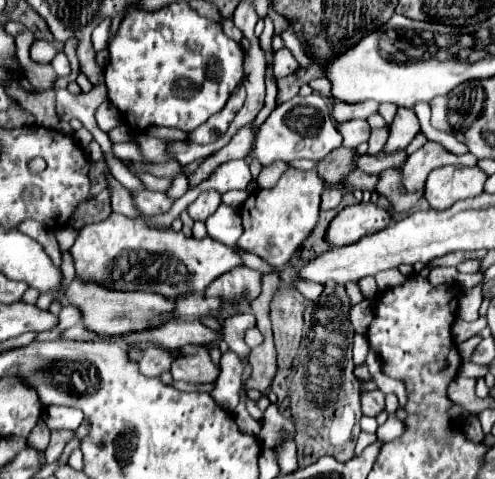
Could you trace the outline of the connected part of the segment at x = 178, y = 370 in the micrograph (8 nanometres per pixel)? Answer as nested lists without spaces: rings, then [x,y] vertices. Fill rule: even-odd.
[[[199,348],[195,354],[175,358],[171,364],[171,376],[173,380],[183,380],[191,384],[207,384],[217,380],[219,366],[213,364],[205,348]]]

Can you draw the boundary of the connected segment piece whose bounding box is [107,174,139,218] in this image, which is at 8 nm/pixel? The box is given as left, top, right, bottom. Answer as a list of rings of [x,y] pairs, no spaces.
[[[107,174],[107,188],[111,190],[111,210],[129,218],[137,218],[139,210],[133,206],[131,192],[123,188],[111,174]]]

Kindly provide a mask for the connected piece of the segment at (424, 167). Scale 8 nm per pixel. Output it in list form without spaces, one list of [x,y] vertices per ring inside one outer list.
[[[427,142],[423,148],[413,152],[403,164],[403,186],[409,192],[419,192],[425,186],[425,178],[433,168],[441,168],[447,164],[455,166],[477,166],[477,158],[473,154],[455,156],[447,152],[437,142]]]

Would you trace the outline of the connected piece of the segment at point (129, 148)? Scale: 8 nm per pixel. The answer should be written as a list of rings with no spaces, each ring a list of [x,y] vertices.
[[[113,144],[113,152],[119,160],[131,160],[131,162],[139,162],[139,164],[147,164],[141,156],[141,150],[137,148],[137,144]]]

